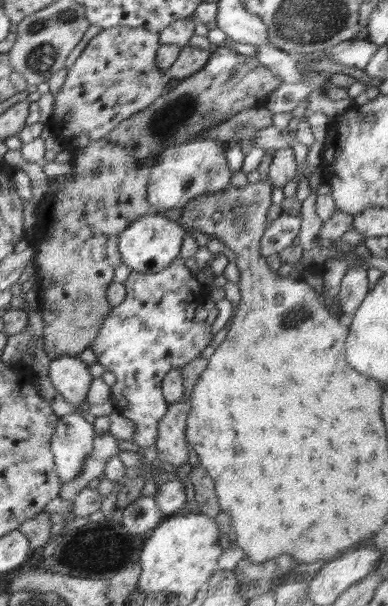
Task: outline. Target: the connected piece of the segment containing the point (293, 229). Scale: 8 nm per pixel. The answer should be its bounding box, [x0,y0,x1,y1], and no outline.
[260,214,302,258]

